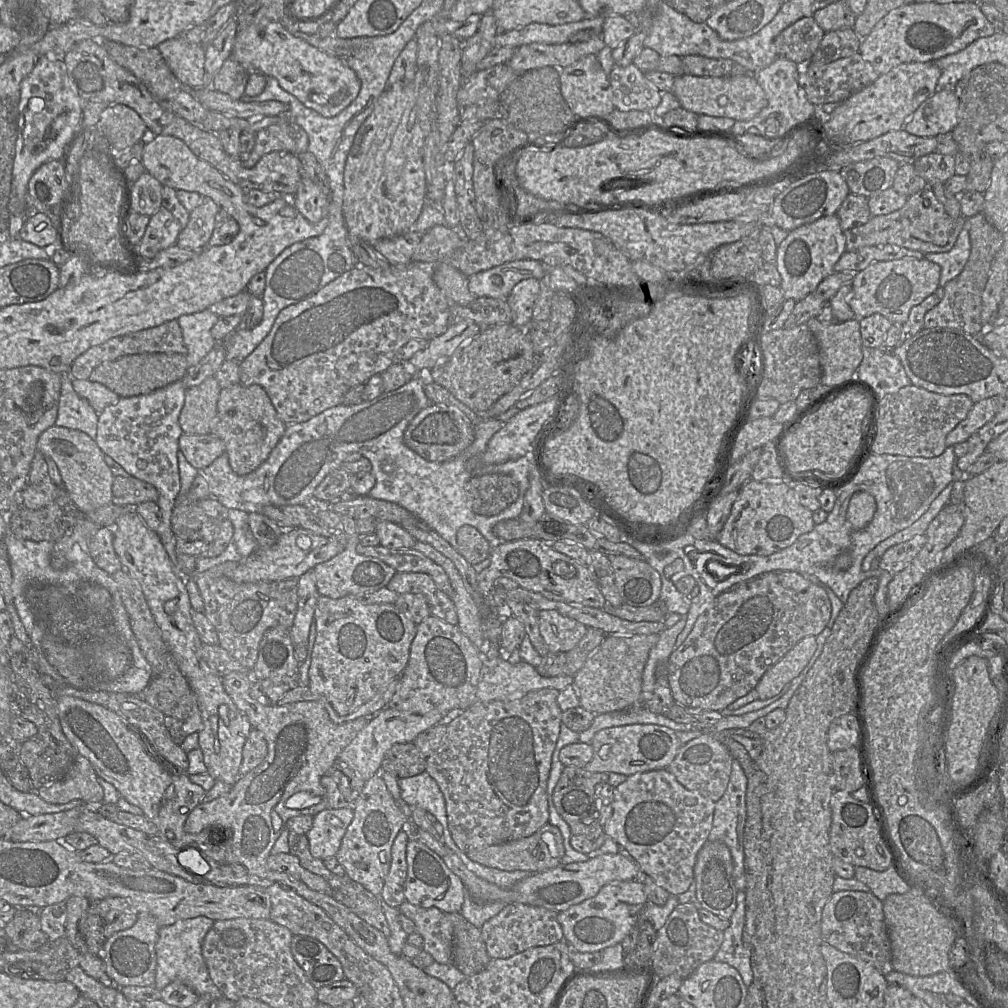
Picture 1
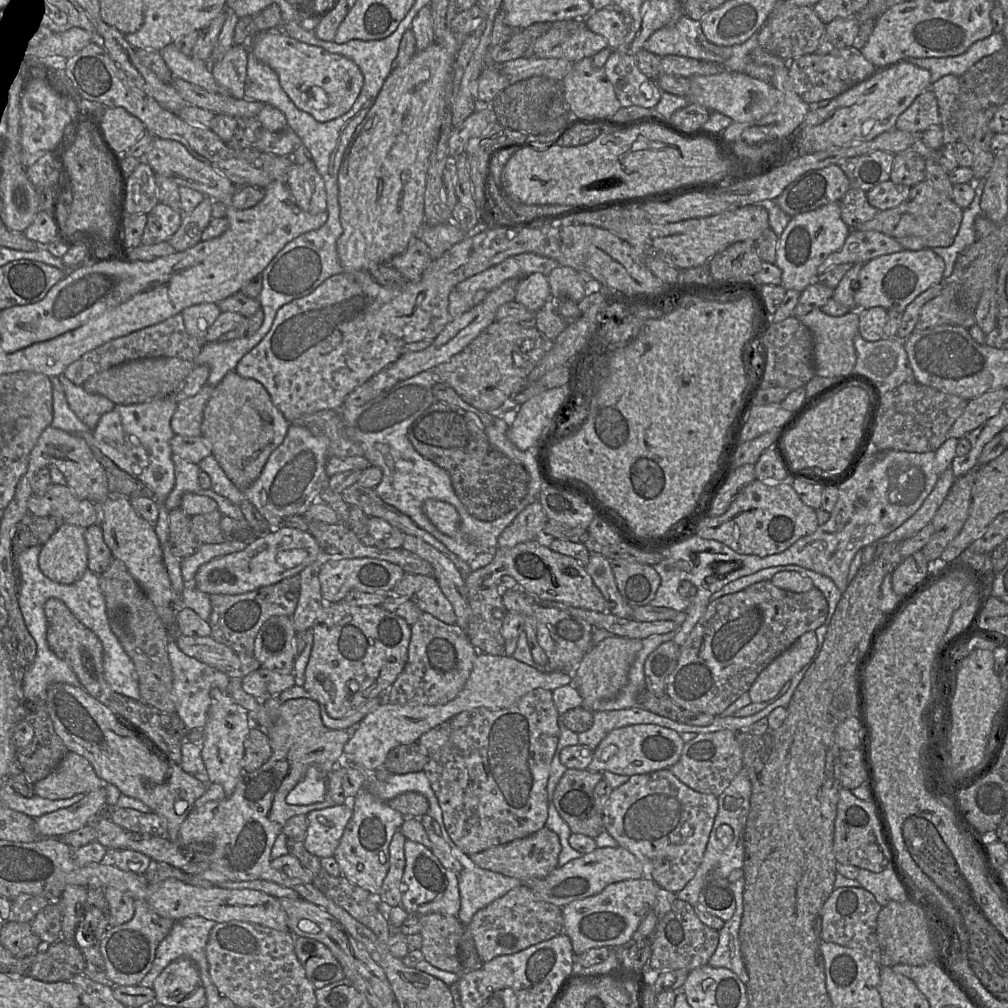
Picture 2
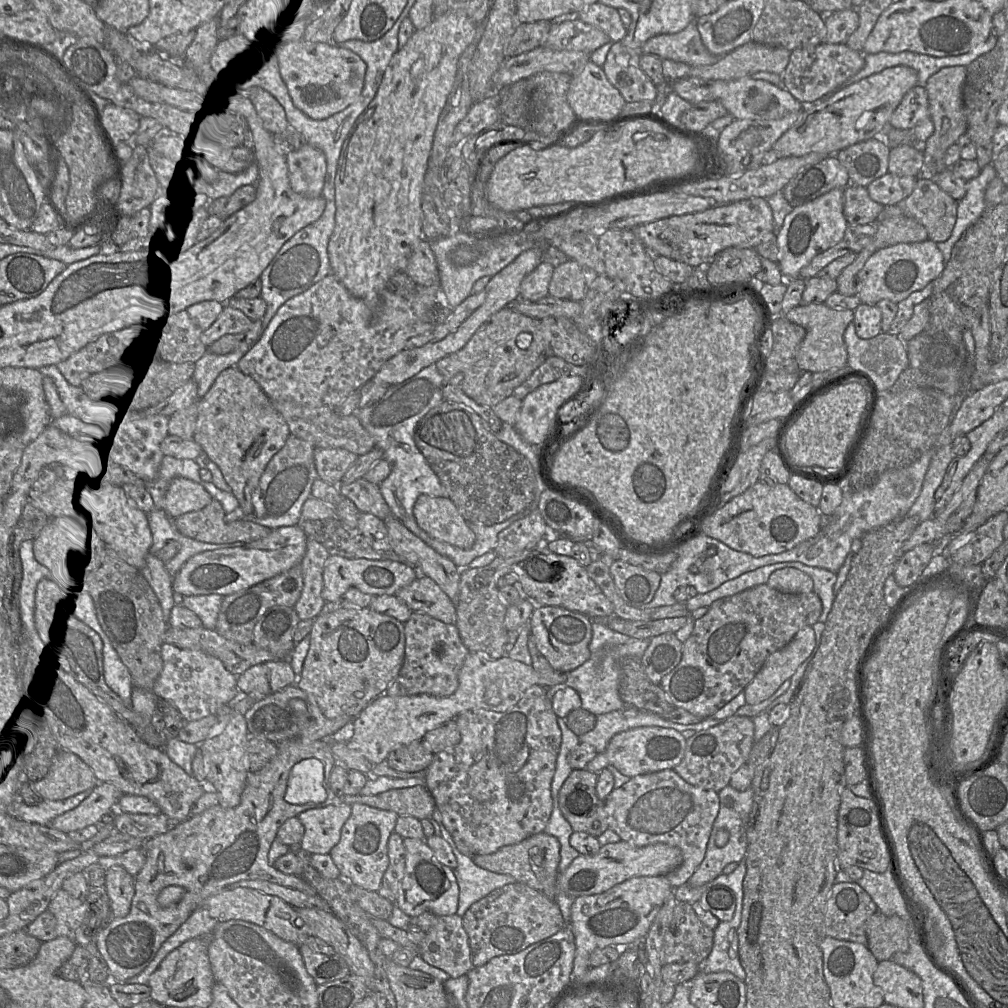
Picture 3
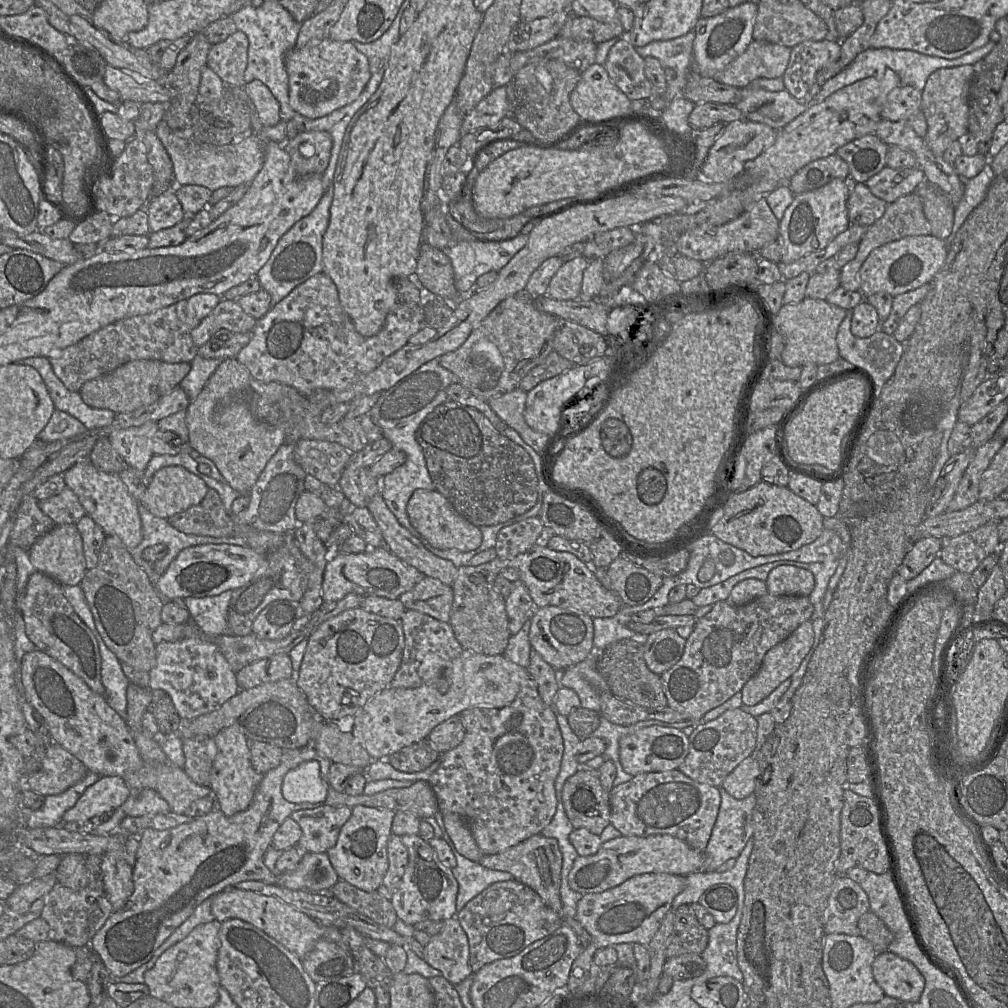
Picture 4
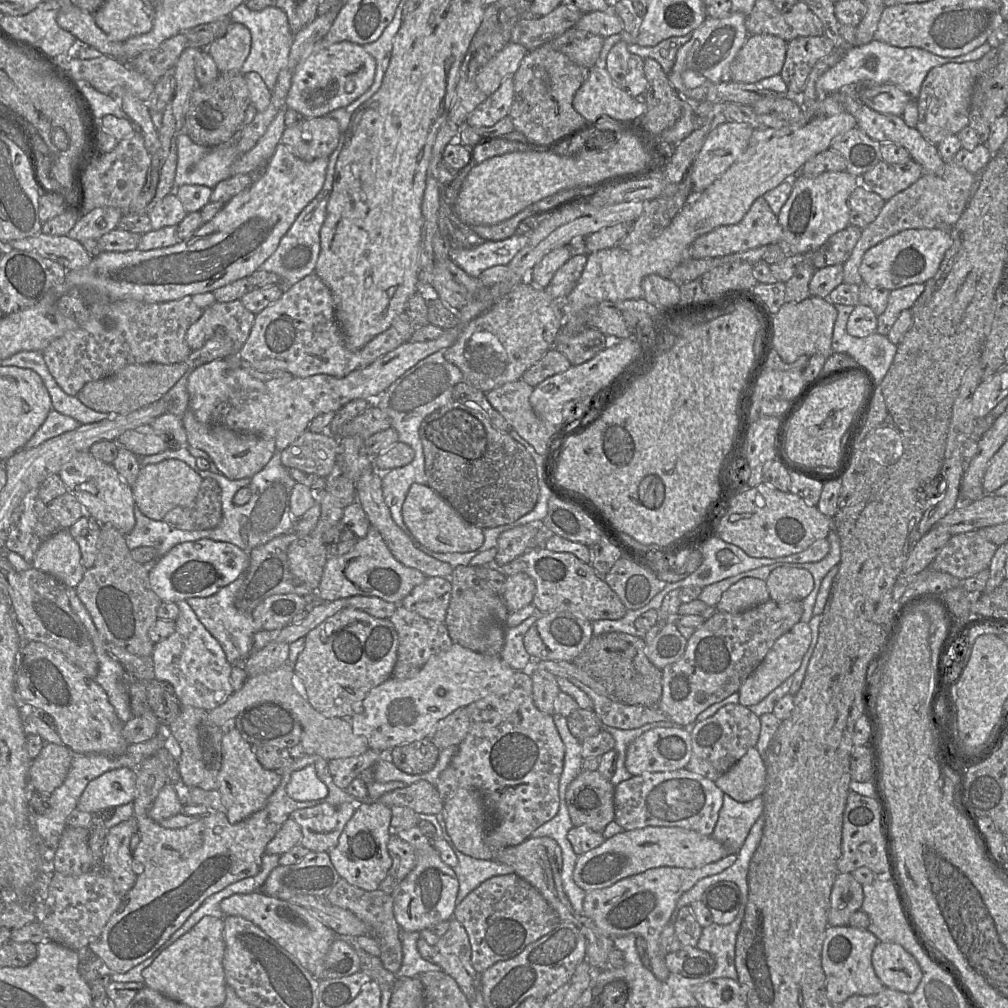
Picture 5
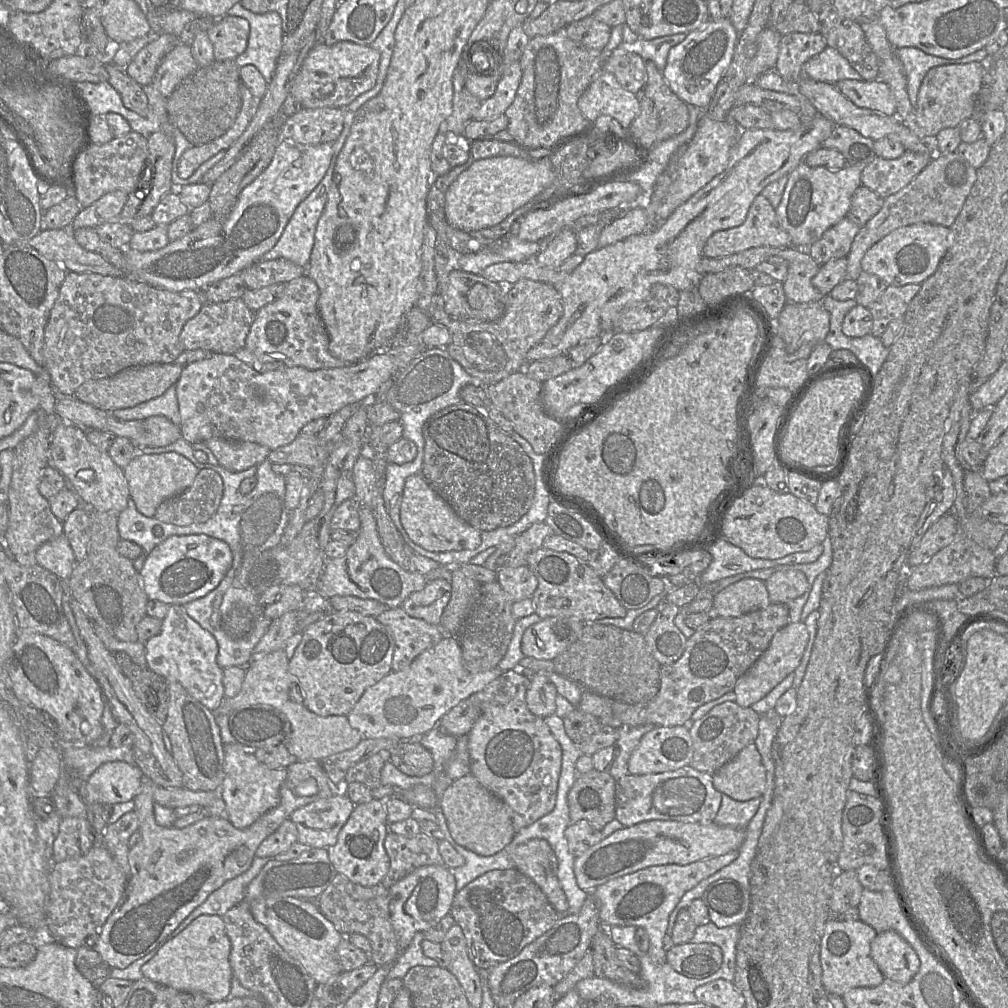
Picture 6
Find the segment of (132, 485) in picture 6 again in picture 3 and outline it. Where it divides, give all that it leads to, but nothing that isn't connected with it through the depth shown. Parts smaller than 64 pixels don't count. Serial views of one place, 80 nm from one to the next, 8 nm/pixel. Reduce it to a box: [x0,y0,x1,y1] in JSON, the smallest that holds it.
[163,477,212,519]

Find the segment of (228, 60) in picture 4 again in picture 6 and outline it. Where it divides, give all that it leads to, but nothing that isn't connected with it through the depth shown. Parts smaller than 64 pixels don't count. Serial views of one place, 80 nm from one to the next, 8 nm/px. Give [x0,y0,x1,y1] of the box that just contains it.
[207,15,250,61]

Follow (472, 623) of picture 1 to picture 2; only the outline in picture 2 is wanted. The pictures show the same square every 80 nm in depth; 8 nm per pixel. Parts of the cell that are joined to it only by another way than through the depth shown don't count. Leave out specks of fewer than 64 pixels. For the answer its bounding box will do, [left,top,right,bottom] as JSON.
[402,535,471,633]

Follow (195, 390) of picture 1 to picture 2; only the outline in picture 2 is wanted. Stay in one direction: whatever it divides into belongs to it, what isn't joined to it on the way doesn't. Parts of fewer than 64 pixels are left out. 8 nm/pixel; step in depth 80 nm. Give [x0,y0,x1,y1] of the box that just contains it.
[170,384,214,436]

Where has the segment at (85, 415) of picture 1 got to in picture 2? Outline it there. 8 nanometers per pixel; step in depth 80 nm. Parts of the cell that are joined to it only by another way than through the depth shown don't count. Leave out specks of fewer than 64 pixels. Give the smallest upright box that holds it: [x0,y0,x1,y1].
[49,377,90,433]

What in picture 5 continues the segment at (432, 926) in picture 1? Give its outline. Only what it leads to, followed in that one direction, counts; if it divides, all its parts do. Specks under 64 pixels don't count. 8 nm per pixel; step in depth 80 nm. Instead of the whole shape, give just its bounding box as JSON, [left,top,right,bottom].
[433,918,477,1001]

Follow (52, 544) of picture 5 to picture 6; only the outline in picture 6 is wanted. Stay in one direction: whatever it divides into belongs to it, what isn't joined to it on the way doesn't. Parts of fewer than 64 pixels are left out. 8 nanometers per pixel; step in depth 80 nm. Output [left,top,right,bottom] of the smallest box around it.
[36,534,78,582]

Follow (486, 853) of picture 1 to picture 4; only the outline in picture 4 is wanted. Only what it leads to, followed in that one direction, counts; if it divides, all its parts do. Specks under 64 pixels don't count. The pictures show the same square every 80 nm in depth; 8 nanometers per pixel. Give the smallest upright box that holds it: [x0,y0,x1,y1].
[478,834,562,914]

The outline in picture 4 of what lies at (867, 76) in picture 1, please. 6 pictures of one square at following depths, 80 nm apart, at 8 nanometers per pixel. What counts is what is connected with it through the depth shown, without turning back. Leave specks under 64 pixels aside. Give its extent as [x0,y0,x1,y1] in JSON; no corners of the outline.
[782,37,840,105]

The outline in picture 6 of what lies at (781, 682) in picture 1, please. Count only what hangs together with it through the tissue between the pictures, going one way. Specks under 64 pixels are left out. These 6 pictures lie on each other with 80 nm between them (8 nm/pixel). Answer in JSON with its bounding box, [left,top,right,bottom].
[733,622,809,707]

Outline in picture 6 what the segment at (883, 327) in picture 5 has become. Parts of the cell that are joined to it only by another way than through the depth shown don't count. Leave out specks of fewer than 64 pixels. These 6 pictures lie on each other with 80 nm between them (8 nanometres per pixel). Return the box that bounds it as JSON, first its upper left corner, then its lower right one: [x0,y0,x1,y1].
[867,284,920,337]

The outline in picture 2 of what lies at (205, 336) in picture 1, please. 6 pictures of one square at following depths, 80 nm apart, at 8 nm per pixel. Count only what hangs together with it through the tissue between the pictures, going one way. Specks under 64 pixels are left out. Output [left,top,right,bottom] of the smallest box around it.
[181,303,221,345]

